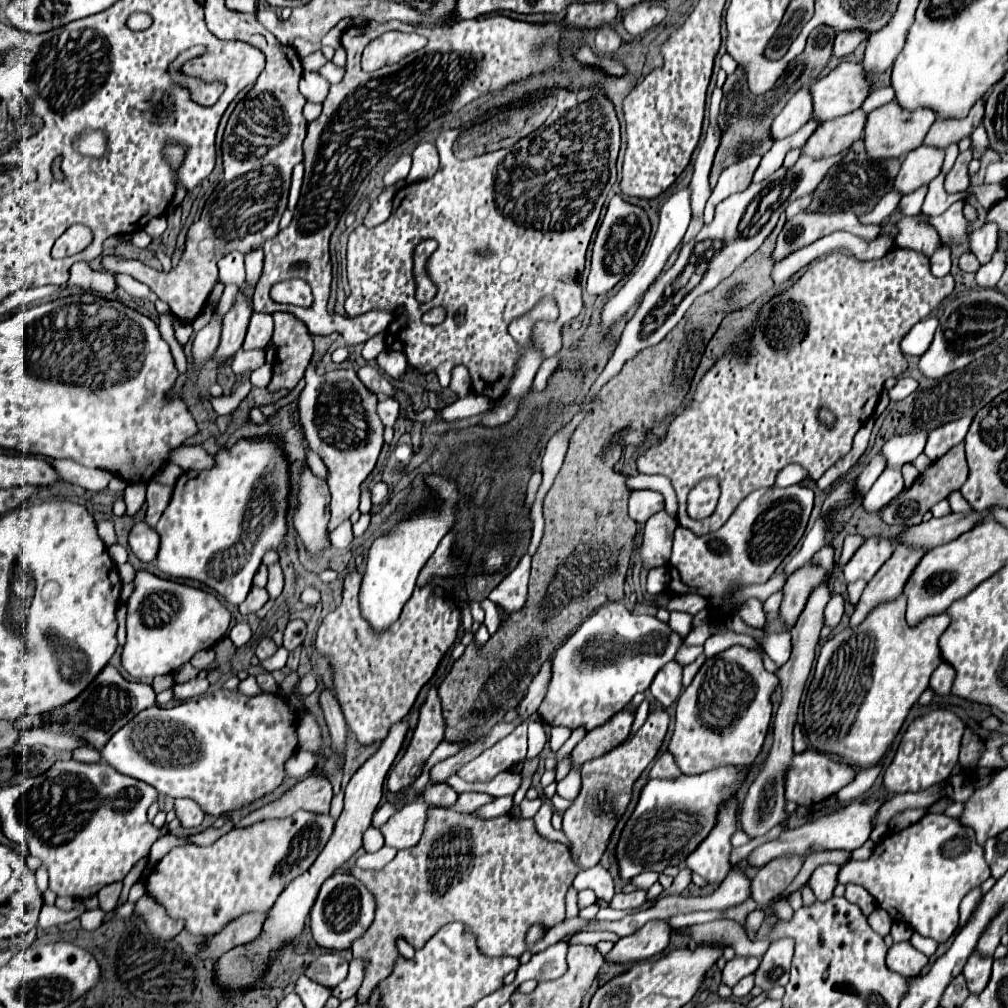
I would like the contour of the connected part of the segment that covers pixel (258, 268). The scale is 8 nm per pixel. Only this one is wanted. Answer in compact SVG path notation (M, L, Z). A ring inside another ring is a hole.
M258 247L248 254L246 275L261 275L264 253L262 247Z

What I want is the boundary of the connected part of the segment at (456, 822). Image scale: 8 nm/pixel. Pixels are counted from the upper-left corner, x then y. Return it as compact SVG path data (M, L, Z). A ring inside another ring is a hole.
M431 807L421 841L409 849L401 849L395 859L381 871L363 871L353 867L351 873L361 879L375 897L375 919L369 929L353 941L353 957L367 957L369 965L361 989L357 991L359 1003L365 1003L373 985L385 979L393 969L393 957L397 957L395 939L403 935L415 949L421 947L441 925L461 922L477 939L481 953L489 957L513 955L521 957L525 951L525 931L533 923L555 925L565 919L565 895L579 873L569 857L567 845L549 841L537 833L533 819L513 819L511 815L499 815L493 819L477 819L457 811Z

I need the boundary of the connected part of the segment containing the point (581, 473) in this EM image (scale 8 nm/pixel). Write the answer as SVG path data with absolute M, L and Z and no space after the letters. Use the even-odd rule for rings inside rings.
M769 237L769 241L765 241L751 257L747 257L745 261L743 261L743 265L731 275L727 279L724 279L717 287L713 290L699 296L691 305L691 309L687 309L687 313L685 313L685 317L675 325L675 329L669 333L669 337L665 337L659 345L653 345L653 347L647 347L645 351L639 351L633 359L629 359L629 361L625 361L625 365L623 365L623 369L599 391L599 397L601 397L601 403L597 405L597 407L593 407L593 411L579 423L579 427L575 429L575 433L573 433L573 437L571 437L571 443L569 443L569 451L567 451L567 457L565 457L565 463L563 463L563 467L561 467L561 471L557 473L557 477L555 477L555 483L551 485L551 489L547 491L547 495L545 495L545 499L543 499L543 517L545 517L545 529L543 529L543 537L541 537L541 543L539 543L539 547L537 547L537 553L533 555L533 565L531 565L531 579L529 579L529 597L527 597L527 601L525 601L525 605L523 605L523 609L519 609L519 611L515 611L515 613L505 613L503 609L501 609L501 625L499 625L499 629L497 629L497 633L495 635L491 635L489 637L489 641L485 643L485 645L477 645L475 643L475 639L465 647L465 653L453 663L453 667L451 667L451 671L445 675L445 679L441 681L441 685L439 685L439 699L441 699L441 705L443 705L443 719L445 719L445 741L449 741L449 743L473 743L473 741L477 741L477 739L481 739L485 733L489 733L491 731L491 727L493 725L497 725L499 721L503 721L503 717L505 717L505 713L509 711L509 709L515 709L521 701L523 701L523 697L525 697L525 693L527 693L527 687L529 687L529 683L533 681L533 677L535 677L535 673L541 669L541 665L555 653L555 649L571 635L571 629L575 629L577 625L581 625L583 623L583 619L587 619L595 609L599 609L601 605L605 605L605 603L609 603L609 601L623 601L623 597L625 597L625 591L623 591L623 587L625 587L625 577L627 577L627 569L629 569L629 559L631 559L631 551L633 551L633 539L635 539L635 533L637 533L637 523L629 517L629 513L627 513L627 501L629 501L629 497L631 497L631 493L633 493L633 489L629 489L627 487L627 473L623 473L623 471L615 471L613 469L613 465L621 459L621 451L623 451L623 447L627 445L627 443L631 443L631 445L635 445L635 447L641 447L645 441L647 441L647 433L655 427L655 425L659 425L667 415L671 415L683 401L685 401L685 395L689 393L689 387L691 387L691 379L693 379L693 375L695 375L695 371L697 371L697 365L699 365L699 361L701 361L701 357L703 357L703 351L705 351L705 347L707 347L707 343L709 343L709 339L713 337L713 333L717 331L717 327L719 327L719 323L721 323L721 319L724 319L725 316L733 312L733 309L737 309L737 307L744 307L752 302L754 302L761 293L765 293L767 289L771 289L773 287L773 281L771 281L771 269L773 269L773 263L769 261L769 257L771 257L771 251L773 251L773 245L775 245L775 239L777 237ZM737 281L743 281L745 283L745 289L740 292L740 294L736 294L733 299L727 301L725 298L728 296L728 292L733 286L733 283L737 283Z

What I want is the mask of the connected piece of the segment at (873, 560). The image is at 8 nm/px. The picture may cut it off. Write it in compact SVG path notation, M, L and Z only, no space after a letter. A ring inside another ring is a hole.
M869 537L855 551L855 555L845 565L845 581L855 583L857 579L871 581L871 577L879 571L879 567L893 555L893 543L887 537Z

